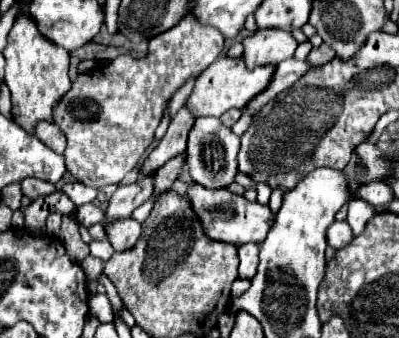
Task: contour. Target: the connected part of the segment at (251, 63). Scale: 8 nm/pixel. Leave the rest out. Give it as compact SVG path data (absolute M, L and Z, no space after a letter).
M258 29L254 35L248 35L244 41L244 63L246 69L262 65L278 65L284 59L294 57L298 41L292 33L282 29Z

